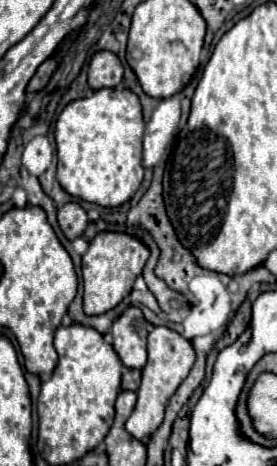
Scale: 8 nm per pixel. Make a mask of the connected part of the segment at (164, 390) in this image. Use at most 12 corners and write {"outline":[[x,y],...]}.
{"outline":[[167,326],[149,332],[139,400],[125,426],[143,442],[195,362]]}

